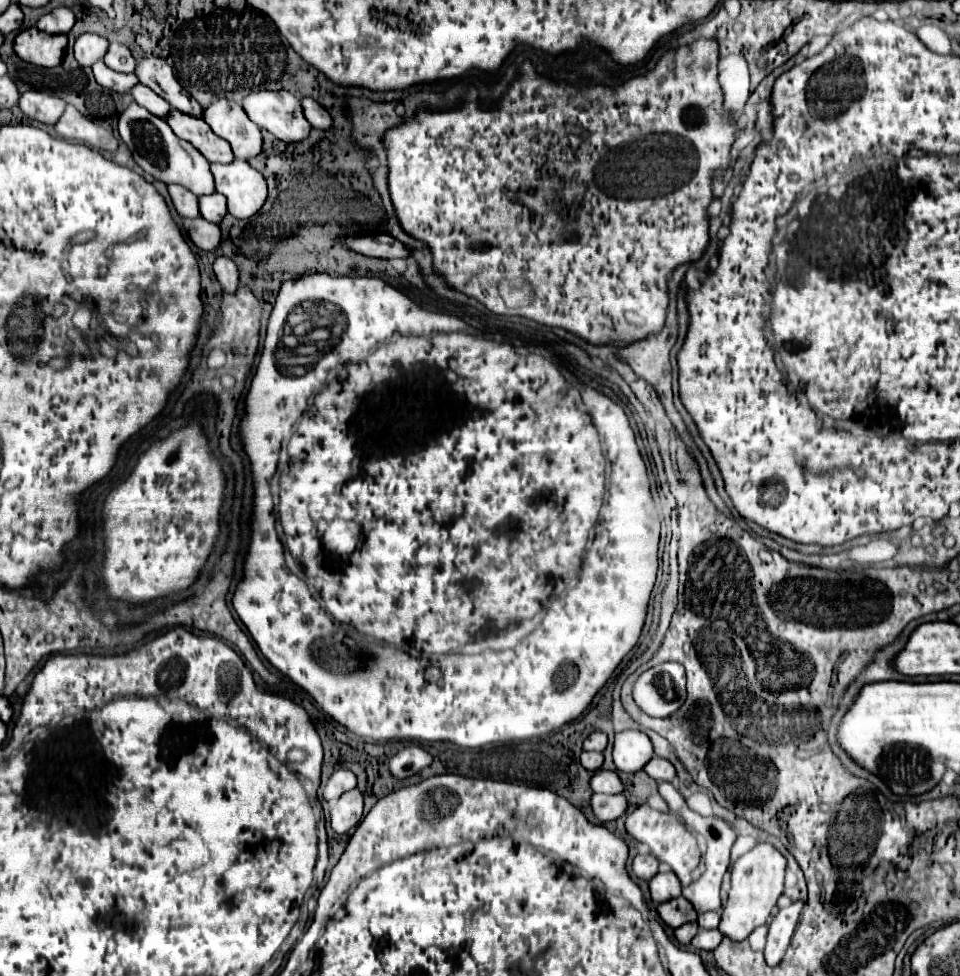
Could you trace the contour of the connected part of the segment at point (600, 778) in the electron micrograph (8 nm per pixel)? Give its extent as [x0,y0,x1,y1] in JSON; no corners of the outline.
[592,770,622,794]

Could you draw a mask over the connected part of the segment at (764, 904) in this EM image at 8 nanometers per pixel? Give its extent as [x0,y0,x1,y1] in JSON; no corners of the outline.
[718,844,786,940]

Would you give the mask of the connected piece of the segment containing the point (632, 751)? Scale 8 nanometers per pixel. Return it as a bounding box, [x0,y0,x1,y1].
[614,730,654,772]

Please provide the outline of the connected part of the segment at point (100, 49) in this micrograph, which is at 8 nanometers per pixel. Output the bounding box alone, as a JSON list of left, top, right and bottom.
[74,34,108,66]

